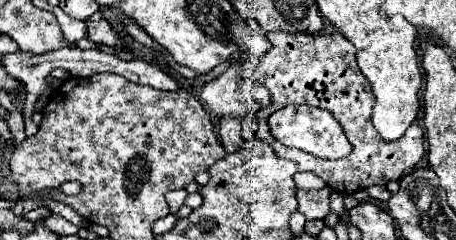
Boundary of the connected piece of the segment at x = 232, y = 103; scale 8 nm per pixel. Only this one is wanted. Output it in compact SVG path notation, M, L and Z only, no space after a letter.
M244 61L232 63L220 77L204 83L200 97L208 105L210 111L216 115L240 115L244 117L246 113L256 113L260 109L258 101L252 99L246 101L242 91L240 91L240 81L244 73Z

